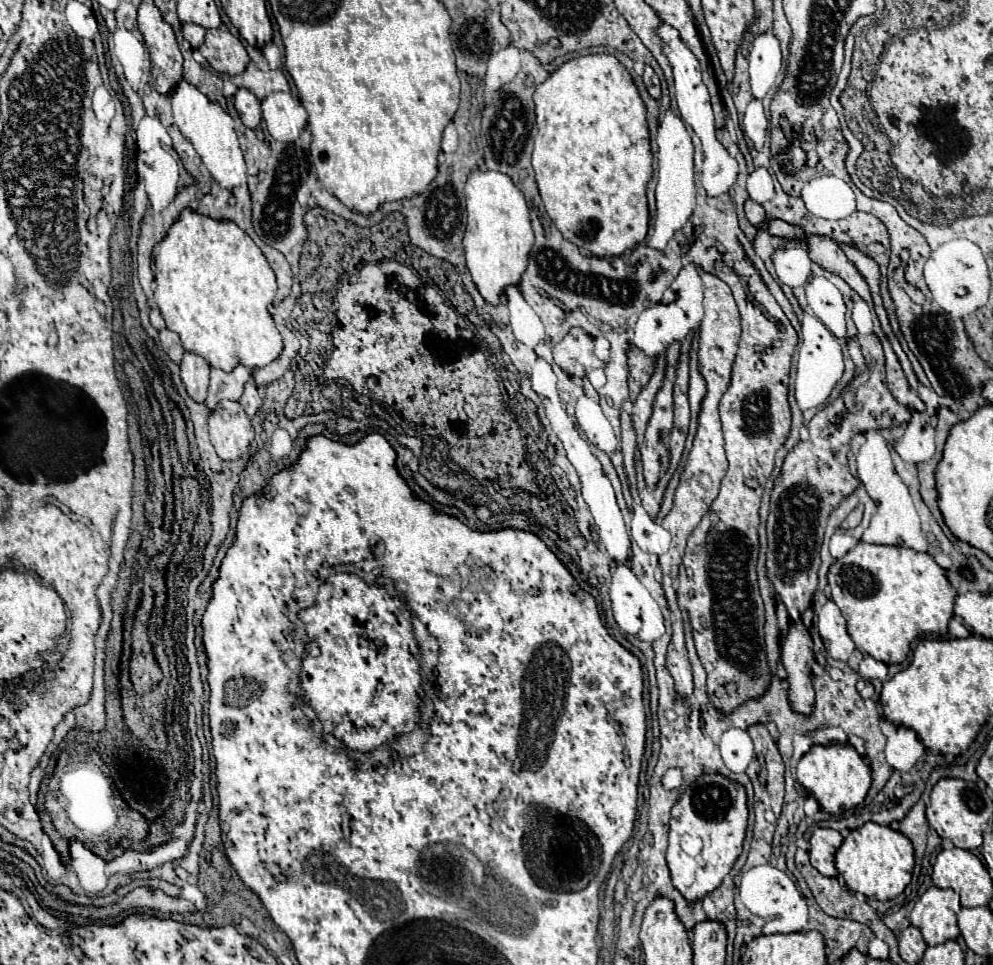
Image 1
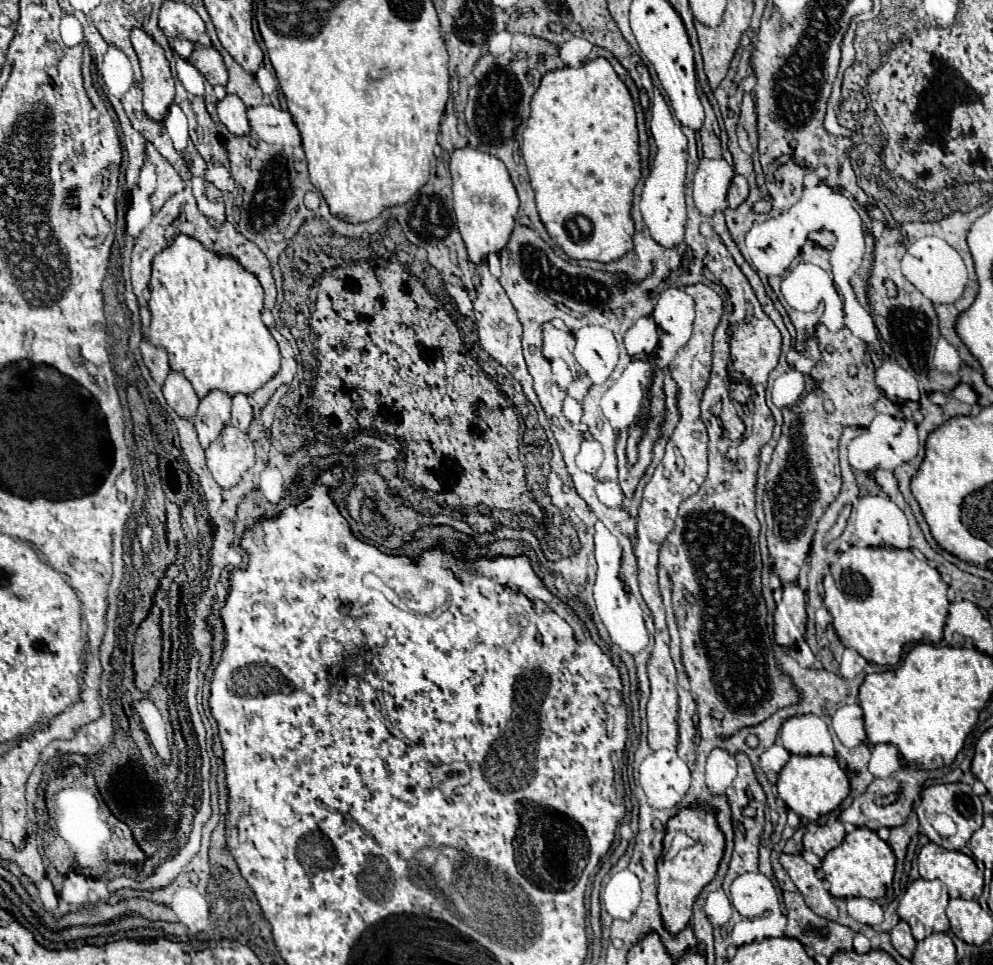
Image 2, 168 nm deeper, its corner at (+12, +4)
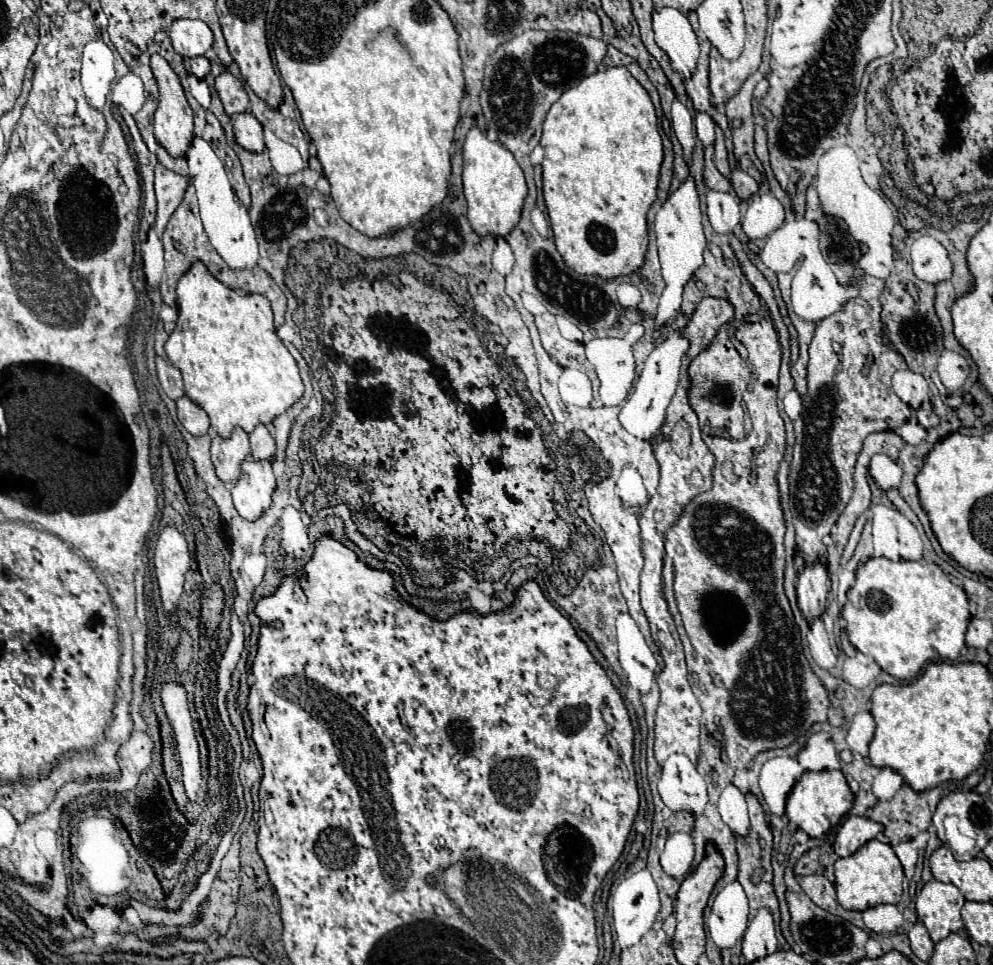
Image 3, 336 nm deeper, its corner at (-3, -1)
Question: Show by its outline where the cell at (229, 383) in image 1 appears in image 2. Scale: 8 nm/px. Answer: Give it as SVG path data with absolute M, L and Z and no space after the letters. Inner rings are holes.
M210 391L200 399L194 425L202 447L208 447L208 443L212 443L230 421L230 401L230 395L224 395L224 391Z

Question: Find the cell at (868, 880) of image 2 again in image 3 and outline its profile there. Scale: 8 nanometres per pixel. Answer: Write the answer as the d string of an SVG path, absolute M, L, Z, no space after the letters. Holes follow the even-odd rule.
M869 840L855 854L835 862L837 900L847 910L867 910L877 904L897 904L903 892L903 868L893 848L881 840Z

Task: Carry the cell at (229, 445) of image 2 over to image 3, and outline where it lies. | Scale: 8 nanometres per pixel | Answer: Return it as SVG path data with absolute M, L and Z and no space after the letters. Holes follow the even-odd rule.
M247 458L241 466L239 482L231 488L233 504L245 520L255 522L271 506L273 490L275 490L275 476L271 464Z

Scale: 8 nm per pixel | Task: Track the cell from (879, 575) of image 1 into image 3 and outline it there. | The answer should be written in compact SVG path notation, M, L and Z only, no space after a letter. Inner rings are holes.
M871 558L867 564L857 568L857 580L853 588L847 592L847 604L841 610L845 618L849 642L863 654L871 656L881 670L891 674L897 680L911 680L919 674L919 670L929 662L941 660L957 660L961 648L965 646L965 632L971 620L969 600L965 592L951 584L945 572L927 560L917 562L891 562L887 558Z

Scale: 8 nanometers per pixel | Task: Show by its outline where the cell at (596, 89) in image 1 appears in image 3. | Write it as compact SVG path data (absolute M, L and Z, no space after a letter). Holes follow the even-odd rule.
M617 66L617 68L603 68L591 76L587 76L585 80L581 80L575 88L567 90L547 112L545 124L543 124L543 138L541 138L541 148L545 152L549 150L557 150L561 156L557 160L549 158L545 154L541 166L543 166L543 198L545 198L545 206L547 206L547 214L549 214L549 222L553 228L553 236L555 236L555 248L557 252L563 256L565 264L569 268L573 268L579 274L595 274L601 276L603 280L613 280L617 276L625 276L625 274L633 274L637 272L643 262L645 262L645 252L647 252L647 210L651 208L651 204L657 198L657 182L659 182L659 170L663 164L663 142L657 130L657 114L655 114L655 106L647 94L647 90L629 74L629 70L625 66Z

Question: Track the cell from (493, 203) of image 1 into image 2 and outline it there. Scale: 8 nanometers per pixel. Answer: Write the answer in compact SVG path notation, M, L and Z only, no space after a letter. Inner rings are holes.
M472 147L456 149L452 153L450 173L454 181L456 227L464 239L468 261L480 265L490 253L500 253L508 245L508 239L514 231L514 217L518 213L518 195L504 163Z

